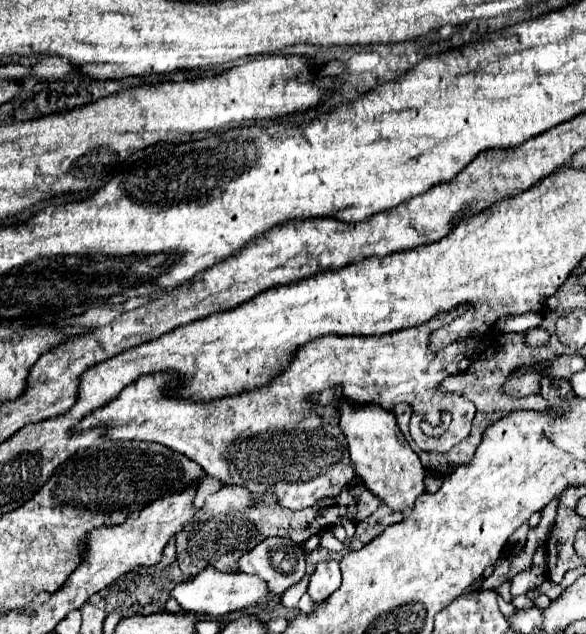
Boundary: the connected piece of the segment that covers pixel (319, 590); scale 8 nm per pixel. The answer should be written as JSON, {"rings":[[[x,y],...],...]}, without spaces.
{"rings":[[[326,560],[320,562],[310,578],[308,594],[312,596],[314,602],[324,602],[334,590],[340,588],[340,568],[336,560]]]}

